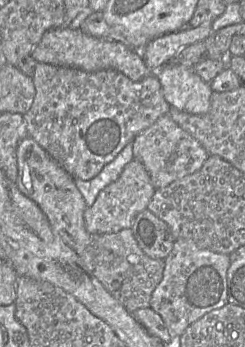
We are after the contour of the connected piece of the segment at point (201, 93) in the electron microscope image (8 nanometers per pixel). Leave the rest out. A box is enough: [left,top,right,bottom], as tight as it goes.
[157,61,211,115]

